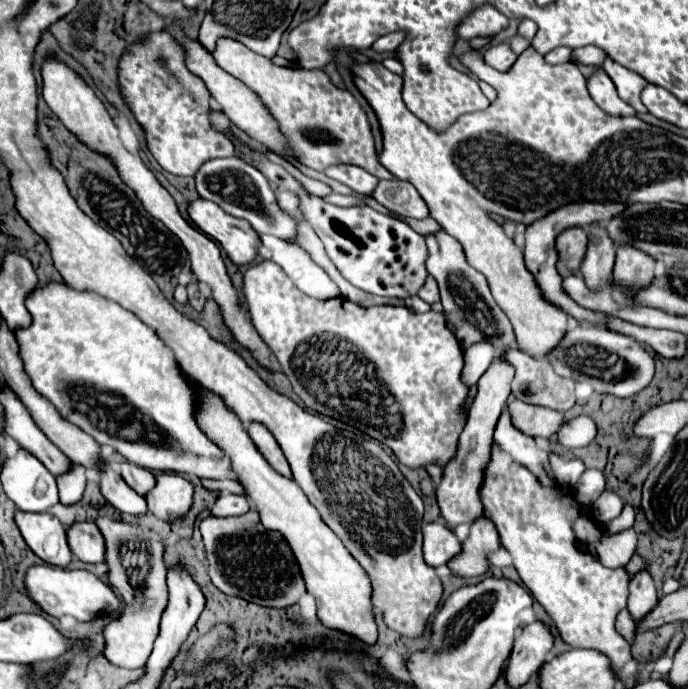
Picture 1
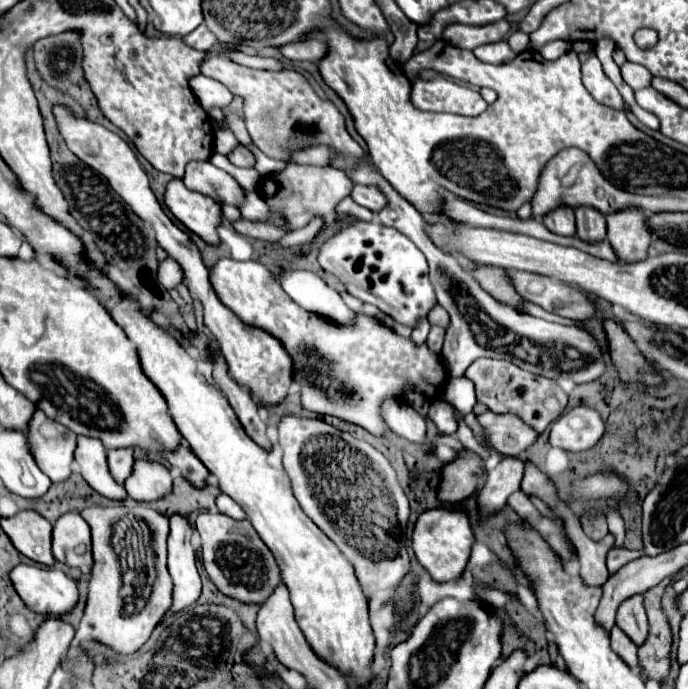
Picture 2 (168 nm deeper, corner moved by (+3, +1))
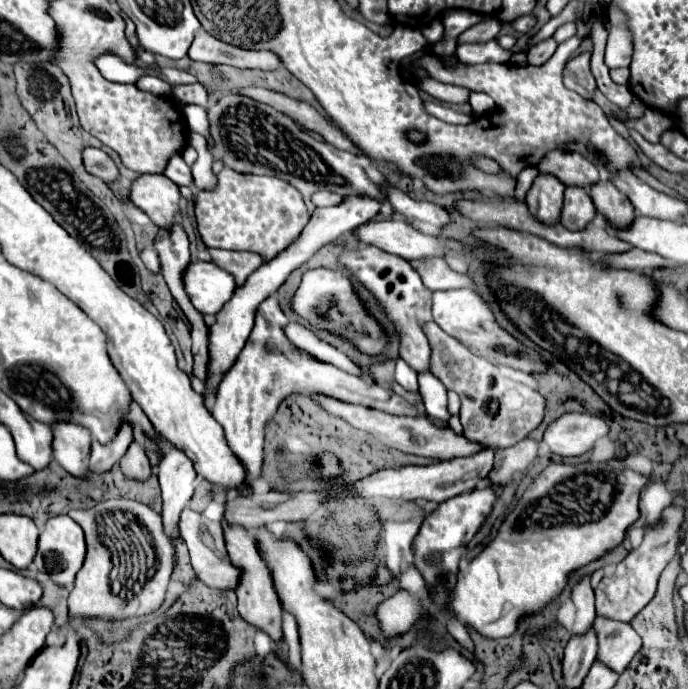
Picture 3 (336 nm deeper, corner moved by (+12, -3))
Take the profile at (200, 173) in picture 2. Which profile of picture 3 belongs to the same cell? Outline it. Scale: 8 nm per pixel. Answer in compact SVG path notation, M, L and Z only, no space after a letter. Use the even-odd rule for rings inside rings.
M180 154L172 156L170 162L168 162L168 168L164 172L174 184L178 186L192 186L194 184L194 178L192 178L192 172L190 172L190 166L182 160Z

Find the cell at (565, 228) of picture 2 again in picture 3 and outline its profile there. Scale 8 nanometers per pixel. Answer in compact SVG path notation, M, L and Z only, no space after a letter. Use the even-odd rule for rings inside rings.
M538 174L526 196L526 204L532 216L536 216L536 220L542 224L556 224L556 220L560 220L564 190L566 186L560 184L556 176Z

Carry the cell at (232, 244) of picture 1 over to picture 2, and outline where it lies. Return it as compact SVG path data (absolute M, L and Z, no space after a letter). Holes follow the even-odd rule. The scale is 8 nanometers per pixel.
M171 180L165 186L165 206L169 212L193 234L197 234L207 244L217 244L217 226L221 222L219 204L195 190L185 188L181 180Z

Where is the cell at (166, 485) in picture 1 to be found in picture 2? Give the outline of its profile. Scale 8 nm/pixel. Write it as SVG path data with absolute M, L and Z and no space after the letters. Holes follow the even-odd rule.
M139 458L123 486L133 500L159 500L171 492L171 484L171 474L163 464Z

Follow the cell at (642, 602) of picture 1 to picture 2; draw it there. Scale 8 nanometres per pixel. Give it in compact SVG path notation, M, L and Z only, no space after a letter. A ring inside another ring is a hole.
M631 596L619 606L619 610L617 610L617 626L637 646L641 646L647 640L649 624L647 624L645 608L643 608L643 596Z

